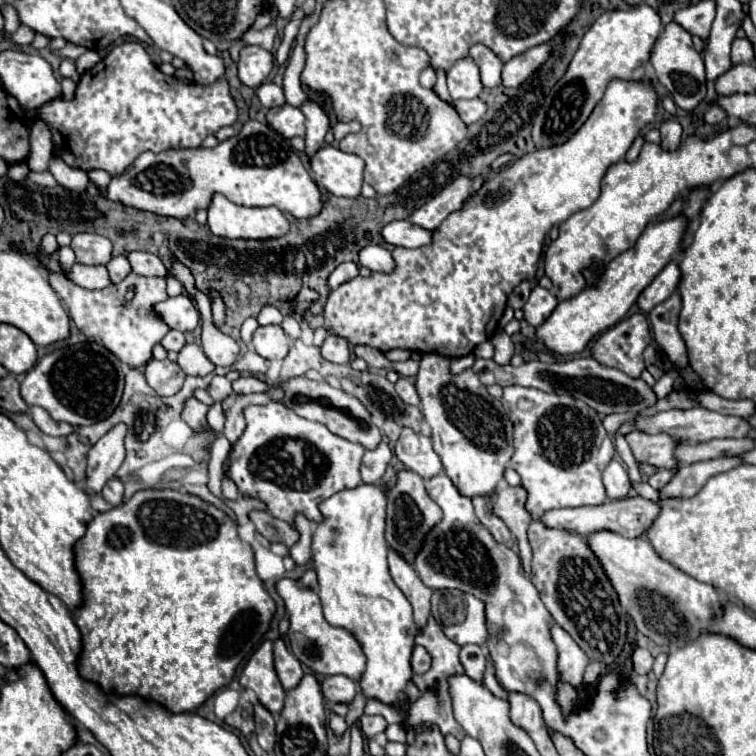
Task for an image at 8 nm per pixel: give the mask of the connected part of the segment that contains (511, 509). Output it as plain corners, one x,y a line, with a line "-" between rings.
499,487
493,499
493,513
511,529
519,539
519,553
525,573
531,573
531,547
527,541
527,527
533,521
525,511
525,489
523,487

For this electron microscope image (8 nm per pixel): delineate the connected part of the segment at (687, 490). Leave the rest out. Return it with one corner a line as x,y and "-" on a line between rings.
721,457
693,465
679,465
673,479
663,489
659,489
659,499
675,499
675,497
689,499
697,495
711,477
729,471
741,463
743,463
741,457

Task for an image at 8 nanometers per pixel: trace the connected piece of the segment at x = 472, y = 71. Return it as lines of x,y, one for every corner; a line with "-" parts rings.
465,57
447,71
447,87
455,101
457,99
475,99
481,93
483,87
481,87
479,71
473,59

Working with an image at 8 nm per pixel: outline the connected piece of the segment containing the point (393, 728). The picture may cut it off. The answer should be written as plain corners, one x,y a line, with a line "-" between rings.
389,725
385,729
385,737
387,737
387,741
405,743
405,727
403,725

